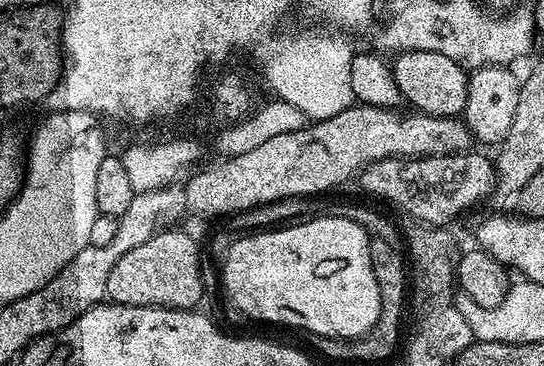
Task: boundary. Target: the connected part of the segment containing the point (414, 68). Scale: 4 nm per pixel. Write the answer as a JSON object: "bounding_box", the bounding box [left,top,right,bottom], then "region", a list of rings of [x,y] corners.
{"bounding_box":[392,51,470,117],"region":[[[403,51],[393,56],[392,70],[403,100],[413,110],[436,117],[458,117],[465,112],[470,76],[452,57],[435,51]]]}

